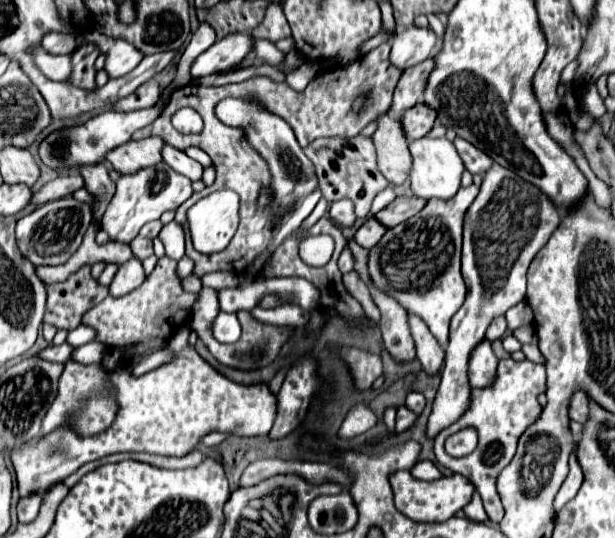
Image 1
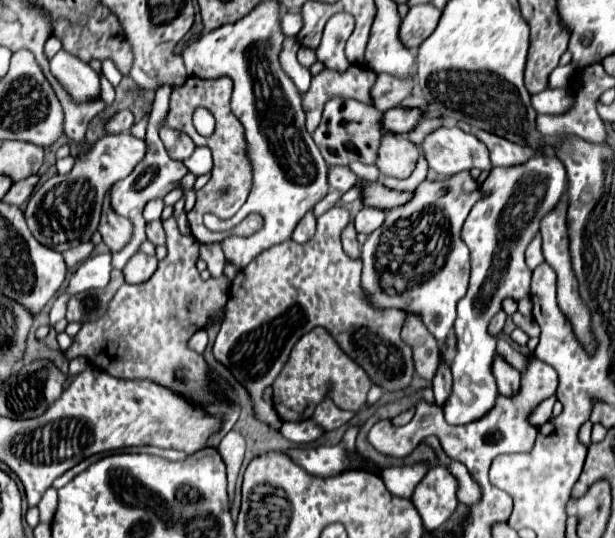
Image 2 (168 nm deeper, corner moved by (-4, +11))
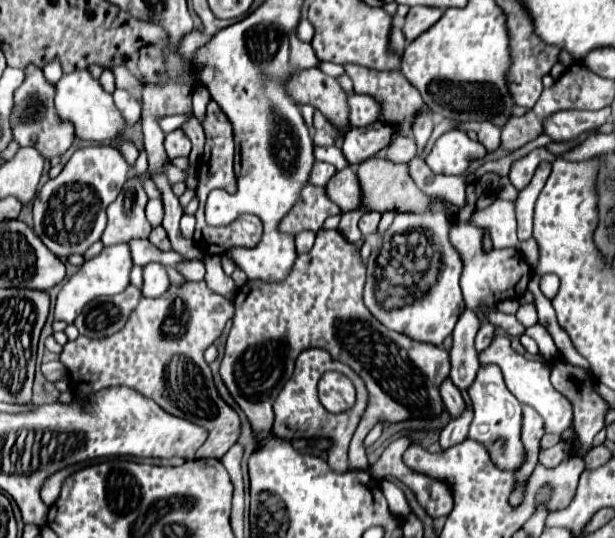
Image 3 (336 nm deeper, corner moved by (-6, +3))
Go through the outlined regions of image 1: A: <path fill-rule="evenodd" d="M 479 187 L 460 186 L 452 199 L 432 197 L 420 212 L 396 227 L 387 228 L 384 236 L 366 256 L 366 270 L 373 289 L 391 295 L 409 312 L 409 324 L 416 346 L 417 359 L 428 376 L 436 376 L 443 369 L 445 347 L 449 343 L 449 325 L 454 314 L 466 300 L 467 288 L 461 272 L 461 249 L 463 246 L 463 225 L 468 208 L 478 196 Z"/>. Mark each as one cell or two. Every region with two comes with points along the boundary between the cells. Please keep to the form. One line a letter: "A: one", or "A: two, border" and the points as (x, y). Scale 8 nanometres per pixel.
A: two, border (409, 314), (415, 314), (425, 324), (435, 340), (444, 348)

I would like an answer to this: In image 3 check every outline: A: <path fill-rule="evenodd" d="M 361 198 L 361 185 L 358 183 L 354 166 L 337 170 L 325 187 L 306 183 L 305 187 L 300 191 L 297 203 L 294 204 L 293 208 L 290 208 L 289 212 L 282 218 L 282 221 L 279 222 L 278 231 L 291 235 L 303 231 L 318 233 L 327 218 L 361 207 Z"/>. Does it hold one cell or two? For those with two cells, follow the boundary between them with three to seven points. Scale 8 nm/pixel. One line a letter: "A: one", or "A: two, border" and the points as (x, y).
A: two, border (323, 187), (322, 189), (340, 208), (342, 213)

